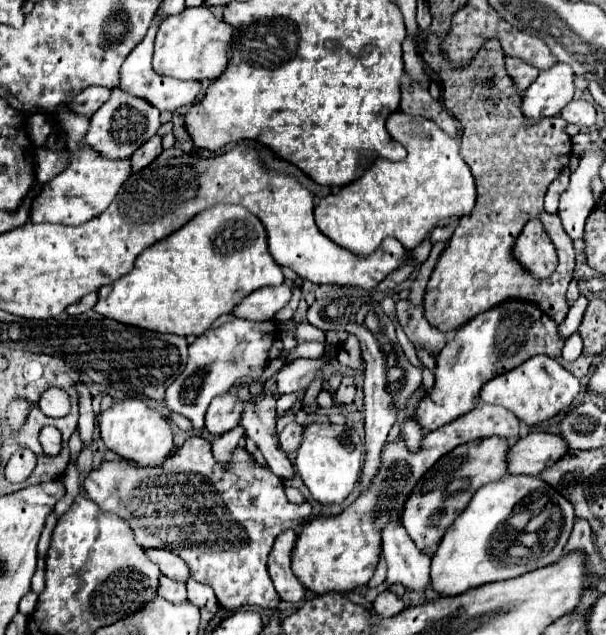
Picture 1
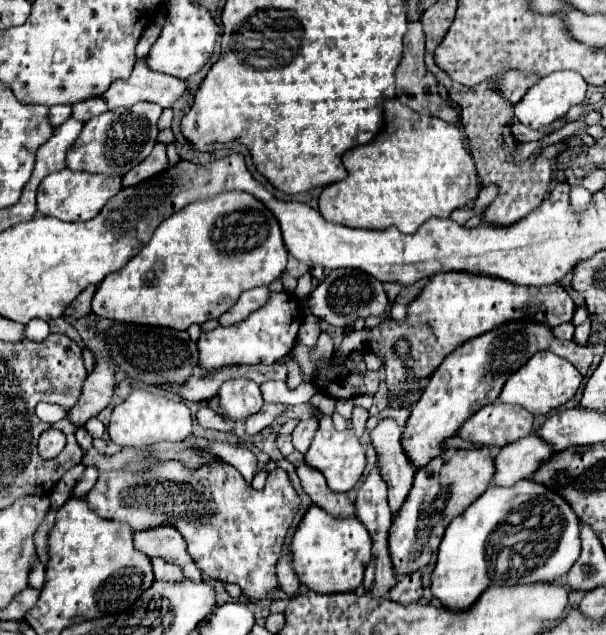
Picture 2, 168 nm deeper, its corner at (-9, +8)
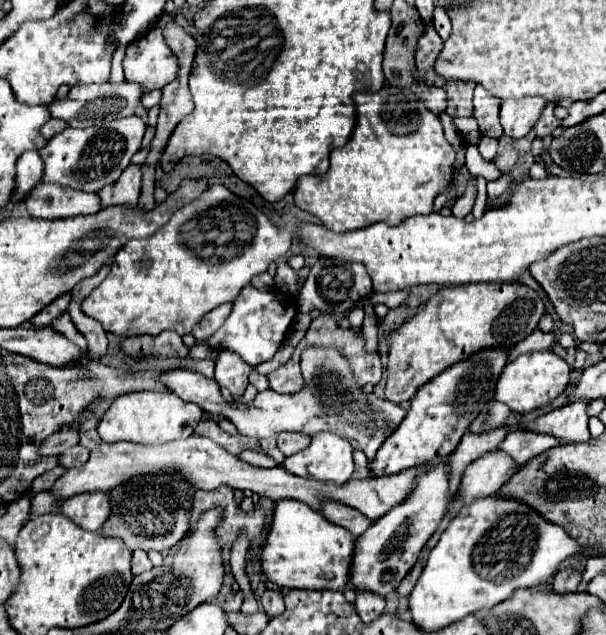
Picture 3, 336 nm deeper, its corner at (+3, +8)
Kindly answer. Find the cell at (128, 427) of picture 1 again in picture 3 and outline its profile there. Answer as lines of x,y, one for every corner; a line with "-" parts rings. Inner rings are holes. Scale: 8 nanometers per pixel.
136,391
120,395
112,401
110,409
98,423
98,435
106,443
130,441
142,445
166,443
174,439
186,439
192,435
194,425
202,419
204,411
198,405
184,403
174,393
158,393
158,391

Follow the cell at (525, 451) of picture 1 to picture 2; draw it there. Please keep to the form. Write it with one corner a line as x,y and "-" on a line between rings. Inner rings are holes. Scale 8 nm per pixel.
536,435
522,437
510,445
504,445
494,457
494,477
492,483
500,487
510,487
520,479
528,479
542,463
546,463
552,455
552,447

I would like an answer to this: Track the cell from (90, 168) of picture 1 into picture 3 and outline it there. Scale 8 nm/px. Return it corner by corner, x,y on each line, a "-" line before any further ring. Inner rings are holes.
40,183
26,197
26,209
36,219
92,215
102,209
98,193
76,191
56,183

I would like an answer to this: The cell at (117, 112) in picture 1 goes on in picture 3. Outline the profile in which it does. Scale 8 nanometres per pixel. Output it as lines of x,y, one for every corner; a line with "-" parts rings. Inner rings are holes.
138,115
116,119
116,129
108,127
88,127
88,129
64,129
54,135
46,147
40,151
44,159
44,177
46,183
60,183
72,189
82,191
100,191
104,185
114,183
120,173
128,167
132,155
142,147
142,137
146,123

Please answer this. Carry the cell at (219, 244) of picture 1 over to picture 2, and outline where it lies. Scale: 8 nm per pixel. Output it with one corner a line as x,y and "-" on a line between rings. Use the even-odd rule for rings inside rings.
224,191
210,199
194,201
164,221
142,251
130,259
130,263
126,263
120,271
110,273
98,285
92,299
92,313
116,323
188,329
194,323
202,325
208,319
218,319
238,301
242,291
276,281
286,269
286,259
288,253
280,225
270,209
250,193

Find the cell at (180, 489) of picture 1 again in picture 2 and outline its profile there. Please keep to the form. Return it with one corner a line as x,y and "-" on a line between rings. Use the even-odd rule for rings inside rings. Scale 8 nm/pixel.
164,463
164,467
156,467
156,471
144,471
140,475
132,475
124,469
100,471
100,477
86,495
86,501
102,519
124,521
136,531
142,531
144,527
158,527
160,523
176,523
176,529
184,535
188,553
200,571
206,577
222,583
238,583
242,593
250,599
266,599
280,589
276,579
276,563
280,559
288,527
294,521
300,505
300,497
292,489
286,471
272,471
264,491
256,491
248,487
240,471
228,463
214,463
212,467
204,467
204,471
196,471
196,475
184,471
180,463

